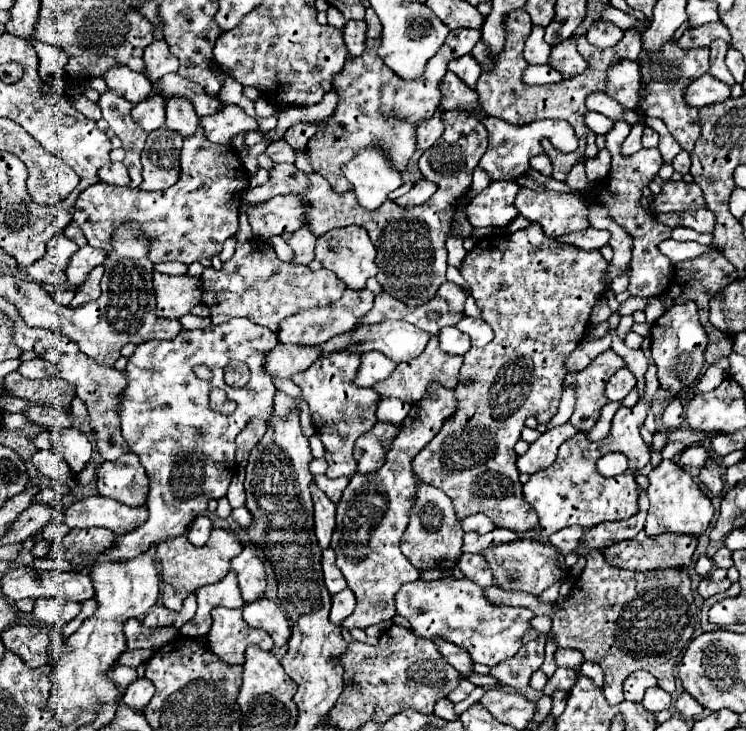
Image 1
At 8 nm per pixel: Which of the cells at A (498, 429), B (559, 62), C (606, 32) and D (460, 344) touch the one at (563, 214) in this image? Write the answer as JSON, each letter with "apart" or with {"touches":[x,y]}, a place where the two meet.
{"A":{"touches":[545,233]},"B":"apart","C":"apart","D":"apart"}

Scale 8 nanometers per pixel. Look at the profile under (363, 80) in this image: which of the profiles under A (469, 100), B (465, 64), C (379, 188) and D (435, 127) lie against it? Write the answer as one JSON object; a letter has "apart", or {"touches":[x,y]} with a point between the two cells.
{"A":{"touches":[439,89]},"B":{"touches":[456,58]},"C":{"touches":[358,152]},"D":{"touches":[416,126]}}

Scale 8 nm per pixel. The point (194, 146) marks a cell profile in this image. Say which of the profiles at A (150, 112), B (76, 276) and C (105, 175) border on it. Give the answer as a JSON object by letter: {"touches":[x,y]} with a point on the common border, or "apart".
{"A":"apart","B":{"touches":[97,247]},"C":{"touches":[112,184]}}

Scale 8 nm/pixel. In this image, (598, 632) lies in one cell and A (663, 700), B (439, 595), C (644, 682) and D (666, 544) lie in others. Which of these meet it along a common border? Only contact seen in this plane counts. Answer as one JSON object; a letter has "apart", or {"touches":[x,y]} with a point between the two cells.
{"A":{"touches":[664,689]},"B":{"touches":[507,605]},"C":{"touches":[634,672]},"D":{"touches":[638,571]}}

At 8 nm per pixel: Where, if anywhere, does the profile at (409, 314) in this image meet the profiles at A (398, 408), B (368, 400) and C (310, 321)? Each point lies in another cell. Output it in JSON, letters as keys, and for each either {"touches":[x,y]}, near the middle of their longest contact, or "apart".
{"A":"apart","B":"apart","C":{"touches":[366,312]}}

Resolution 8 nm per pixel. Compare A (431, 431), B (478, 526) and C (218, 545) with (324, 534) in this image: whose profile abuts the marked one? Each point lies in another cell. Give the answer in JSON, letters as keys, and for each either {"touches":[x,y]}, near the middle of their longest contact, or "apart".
{"A":{"touches":[334,526]},"B":"apart","C":"apart"}

